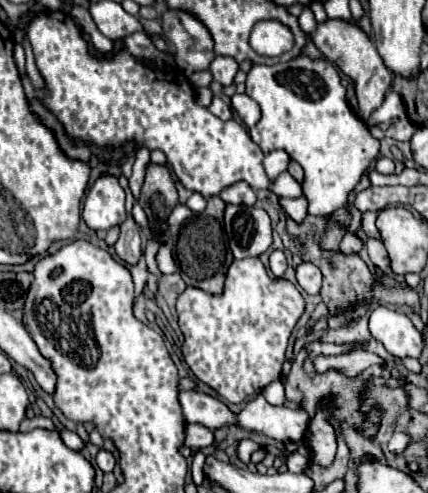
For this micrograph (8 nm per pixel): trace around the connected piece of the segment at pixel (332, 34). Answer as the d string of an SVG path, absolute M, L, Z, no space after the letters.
M329 19L329 21L321 23L321 25L317 25L317 31L311 35L311 41L315 43L315 47L329 61L333 61L347 77L353 79L353 87L355 87L355 95L357 95L357 101L359 101L361 119L367 119L377 107L381 107L387 91L391 89L393 75L383 65L373 41L355 23Z

